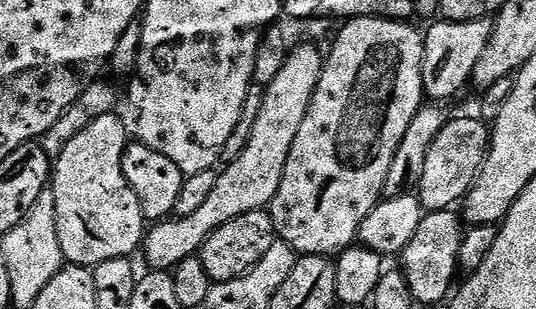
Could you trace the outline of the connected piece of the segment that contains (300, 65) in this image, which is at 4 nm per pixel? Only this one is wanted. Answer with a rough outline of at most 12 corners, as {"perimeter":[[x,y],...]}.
{"perimeter":[[294,47],[265,88],[245,152],[205,204],[146,231],[151,270],[196,257],[221,224],[270,207],[321,80]]}

